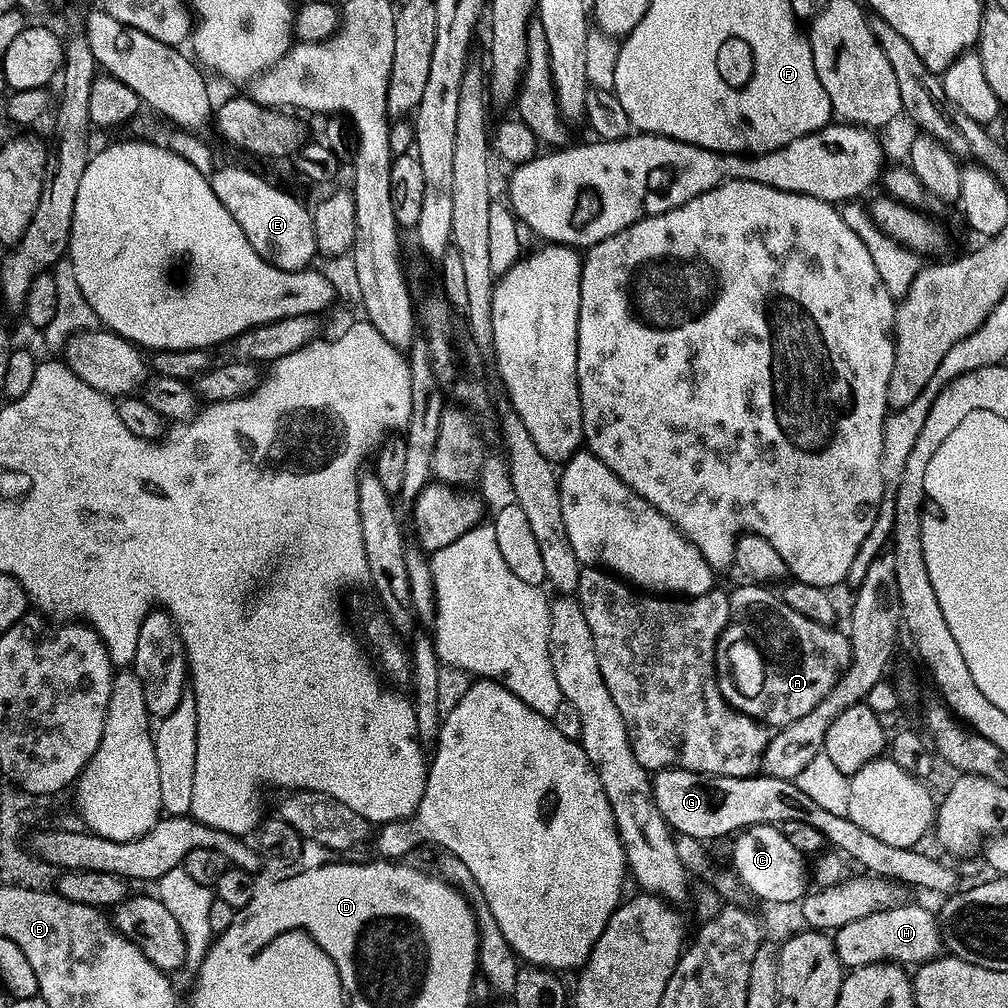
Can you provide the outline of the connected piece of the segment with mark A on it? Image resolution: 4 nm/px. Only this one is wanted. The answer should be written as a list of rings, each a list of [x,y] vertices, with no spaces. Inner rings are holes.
[[[751,582],[745,585],[736,596],[734,592],[734,619],[716,643],[716,681],[731,708],[769,729],[779,730],[809,714],[838,683],[851,662],[851,642],[843,631],[835,632],[835,627],[802,618],[798,610],[790,610],[775,591]]]

